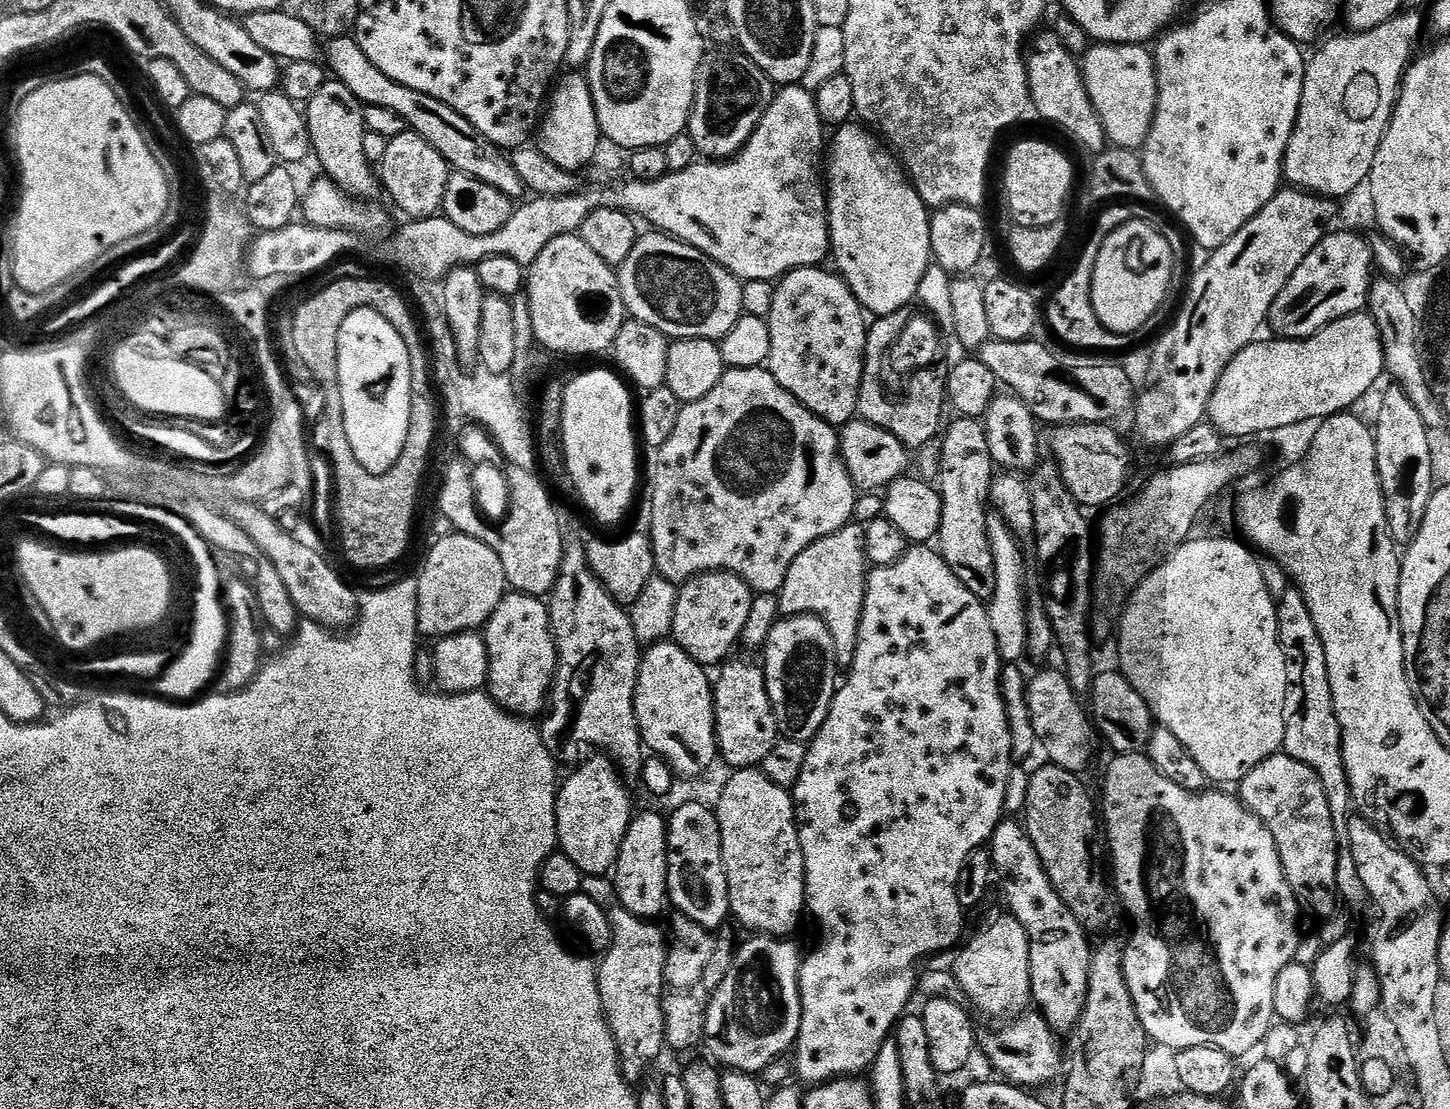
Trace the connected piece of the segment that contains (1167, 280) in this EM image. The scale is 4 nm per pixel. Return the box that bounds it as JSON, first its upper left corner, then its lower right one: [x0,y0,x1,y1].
[1092,219,1172,334]

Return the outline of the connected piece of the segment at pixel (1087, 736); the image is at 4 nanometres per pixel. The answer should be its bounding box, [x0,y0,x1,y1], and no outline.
[1027,671,1092,773]

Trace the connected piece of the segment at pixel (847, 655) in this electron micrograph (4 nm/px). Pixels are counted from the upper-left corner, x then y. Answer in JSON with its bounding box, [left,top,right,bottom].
[778,524,870,661]

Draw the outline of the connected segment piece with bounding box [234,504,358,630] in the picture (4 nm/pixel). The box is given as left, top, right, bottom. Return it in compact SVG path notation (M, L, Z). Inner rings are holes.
M240 504L237 509L236 514L234 514L235 522L239 524L242 530L257 544L259 555L266 557L274 564L274 569L278 570L279 577L285 582L285 588L289 591L292 603L304 620L313 620L314 623L321 624L323 628L333 630L344 630L349 626L355 625L358 615L357 593L352 593L351 586L328 565L327 558L322 554L323 551L310 549L304 543L296 541L291 531L289 531L287 527L284 529L283 526L280 525L280 522L278 522L277 517L264 512L261 505Z

